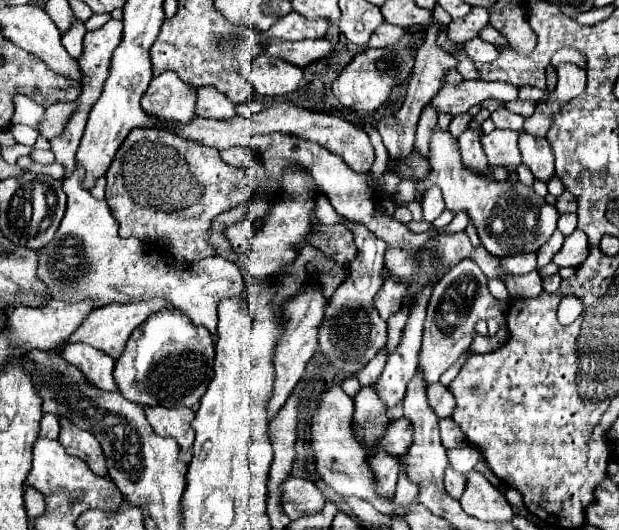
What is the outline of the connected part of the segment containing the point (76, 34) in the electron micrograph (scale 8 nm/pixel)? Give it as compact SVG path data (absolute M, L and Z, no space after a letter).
M75 20L75 22L71 24L71 28L63 34L63 46L65 46L65 50L67 50L73 58L79 58L79 56L81 56L83 36L85 36L85 26L83 26L83 22L79 22L79 20Z

